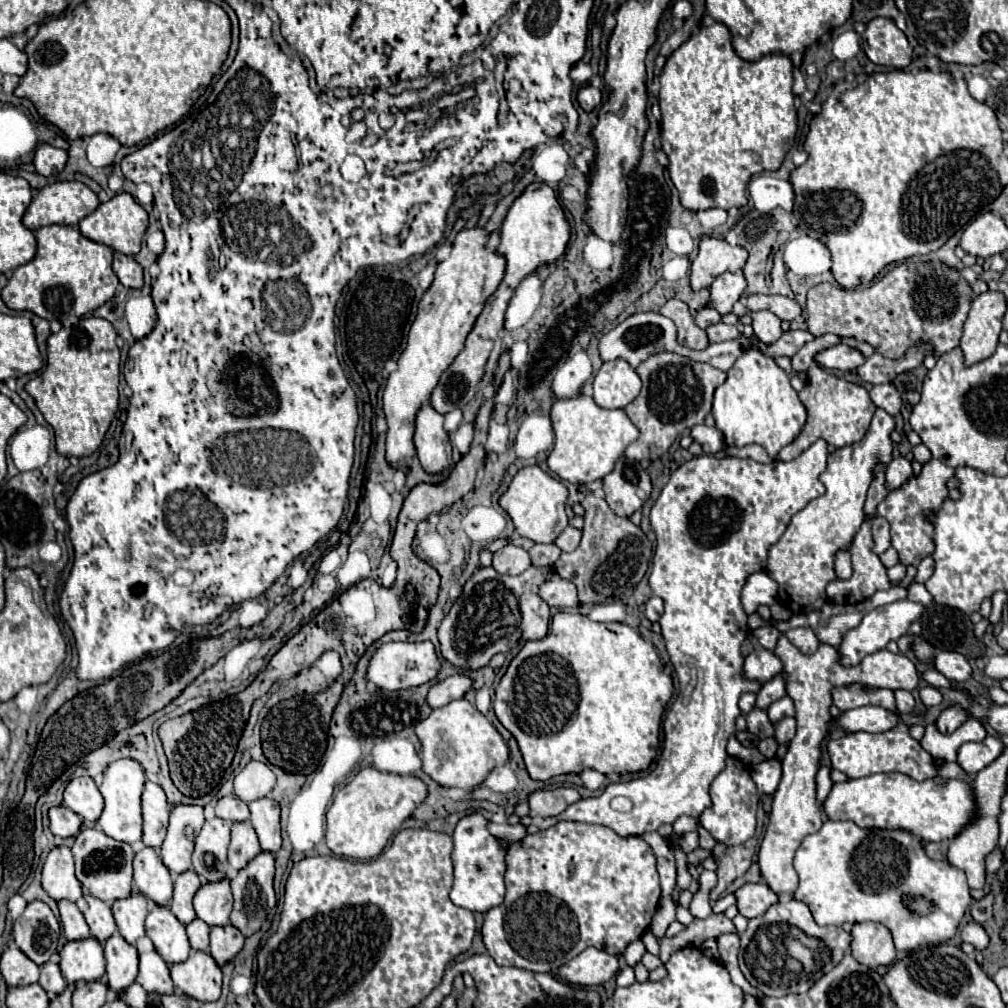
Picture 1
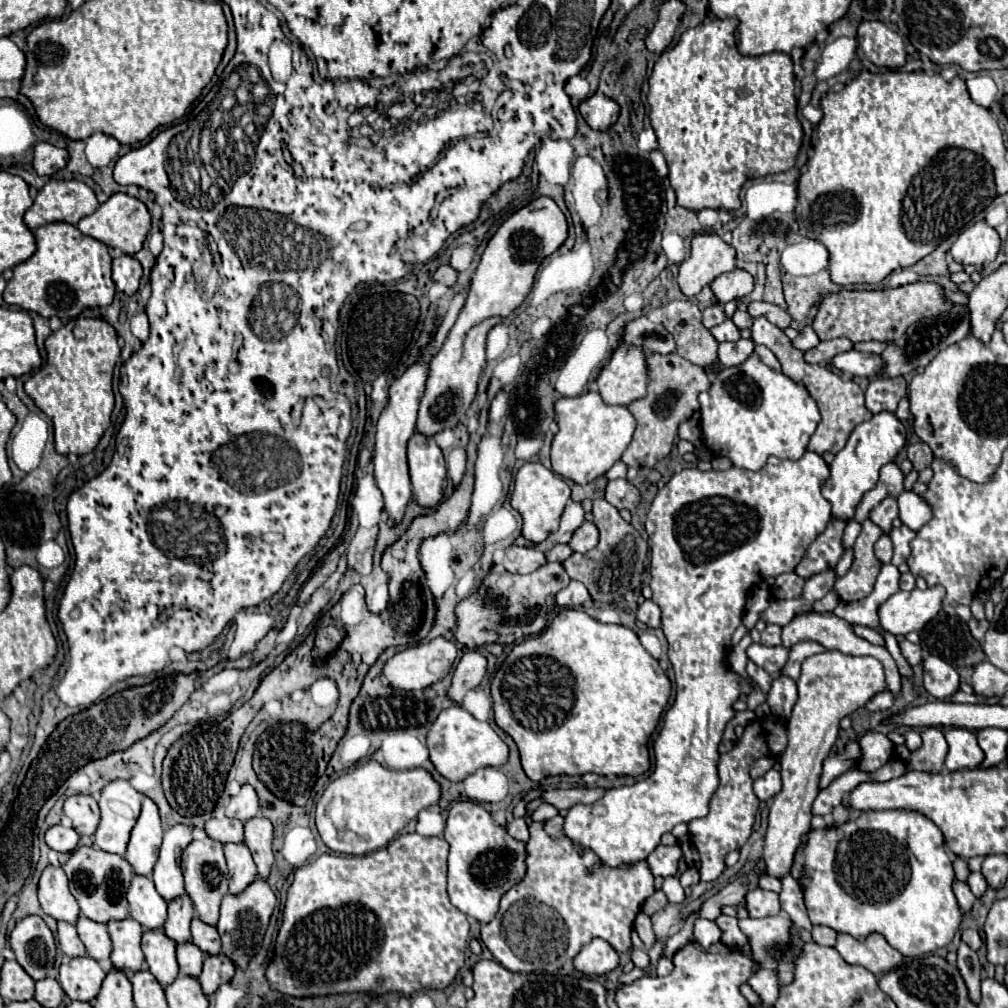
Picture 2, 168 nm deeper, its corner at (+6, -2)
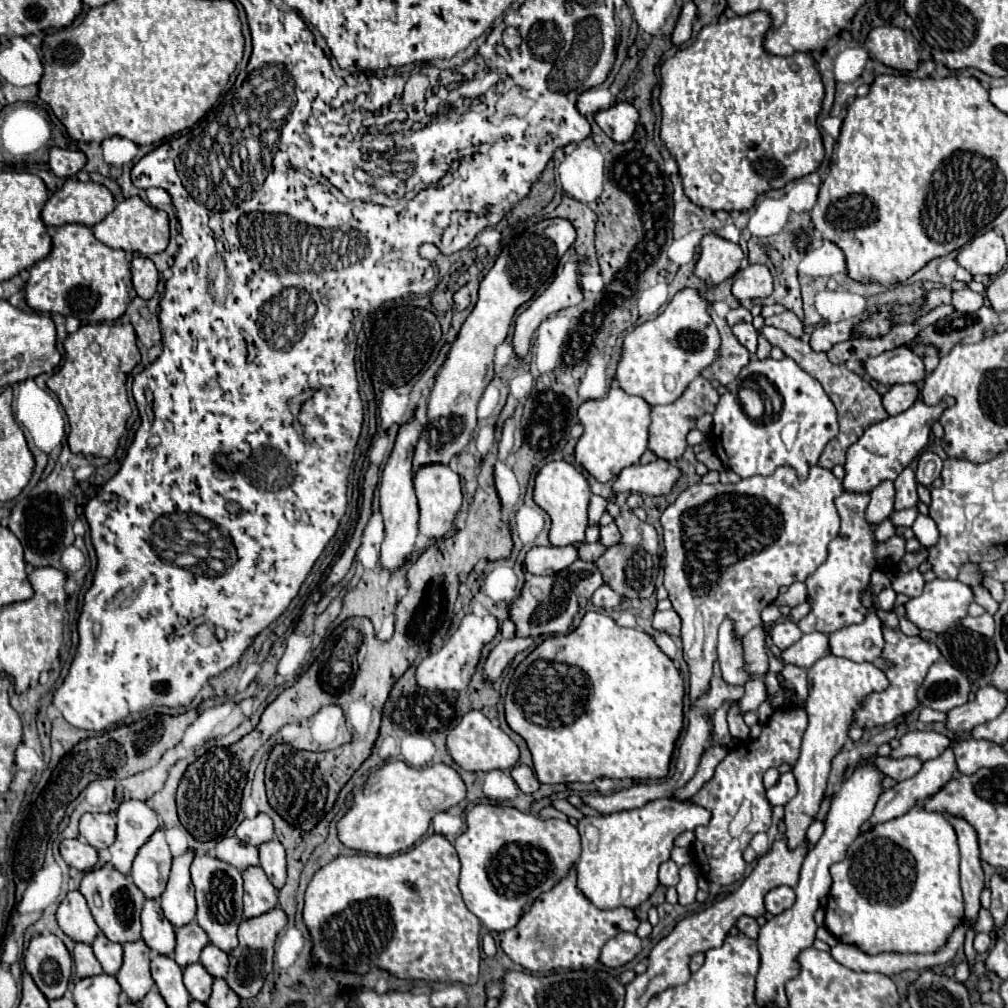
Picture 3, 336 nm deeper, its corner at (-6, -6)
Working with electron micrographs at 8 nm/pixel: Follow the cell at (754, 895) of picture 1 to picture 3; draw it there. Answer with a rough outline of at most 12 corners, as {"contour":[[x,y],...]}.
{"contour":[[776,887],[764,897],[766,911],[780,915],[796,901],[792,887]]}

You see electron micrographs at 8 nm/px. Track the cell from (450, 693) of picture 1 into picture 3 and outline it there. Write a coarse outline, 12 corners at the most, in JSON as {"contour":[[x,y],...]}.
{"contour":[[534,639],[500,641],[486,657],[482,677],[492,685],[516,653]]}

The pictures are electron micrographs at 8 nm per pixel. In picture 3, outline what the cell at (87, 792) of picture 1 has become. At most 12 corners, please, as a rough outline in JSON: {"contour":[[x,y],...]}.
{"contour":[[84,813],[80,835],[94,849],[116,839],[114,813]]}

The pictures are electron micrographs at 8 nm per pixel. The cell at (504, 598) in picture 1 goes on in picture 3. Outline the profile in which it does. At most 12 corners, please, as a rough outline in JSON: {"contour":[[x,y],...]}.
{"contour":[[588,561],[526,575],[510,601],[516,637],[566,633],[602,585]]}

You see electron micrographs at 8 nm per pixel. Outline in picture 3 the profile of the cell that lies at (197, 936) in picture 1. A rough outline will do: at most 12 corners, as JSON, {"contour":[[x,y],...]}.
{"contour":[[200,961],[184,967],[192,999],[206,1003],[214,977]]}

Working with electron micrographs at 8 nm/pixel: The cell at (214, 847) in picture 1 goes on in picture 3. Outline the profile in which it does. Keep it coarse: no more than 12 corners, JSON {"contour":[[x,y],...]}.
{"contour":[[194,857],[198,925],[236,949],[242,875],[218,857]]}

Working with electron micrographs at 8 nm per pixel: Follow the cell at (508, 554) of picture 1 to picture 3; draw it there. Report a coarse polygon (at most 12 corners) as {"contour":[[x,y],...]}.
{"contour":[[532,547],[524,567],[556,575],[578,559],[574,547]]}

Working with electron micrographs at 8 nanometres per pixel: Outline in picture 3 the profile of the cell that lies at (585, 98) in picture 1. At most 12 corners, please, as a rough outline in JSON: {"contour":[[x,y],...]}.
{"contour":[[616,101],[596,113],[598,127],[614,141],[632,137],[638,111]]}

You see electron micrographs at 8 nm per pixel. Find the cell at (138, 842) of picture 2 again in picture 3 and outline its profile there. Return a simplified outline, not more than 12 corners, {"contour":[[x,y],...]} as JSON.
{"contour":[[160,827],[138,851],[132,879],[158,899],[168,883],[170,847]]}

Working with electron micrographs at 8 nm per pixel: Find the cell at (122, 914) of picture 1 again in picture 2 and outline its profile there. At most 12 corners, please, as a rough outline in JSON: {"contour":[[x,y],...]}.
{"contour":[[110,921],[112,967],[144,969],[142,925]]}

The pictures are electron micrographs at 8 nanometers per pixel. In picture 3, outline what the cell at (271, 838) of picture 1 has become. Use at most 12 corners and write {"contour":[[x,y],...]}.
{"contour":[[278,839],[258,845],[260,867],[270,883],[282,889],[286,881],[284,845]]}

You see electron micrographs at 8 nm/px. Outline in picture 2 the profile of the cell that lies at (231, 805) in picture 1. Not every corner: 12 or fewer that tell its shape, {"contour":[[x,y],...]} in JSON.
{"contour":[[228,817],[210,819],[206,835],[222,845],[242,843],[244,825]]}

